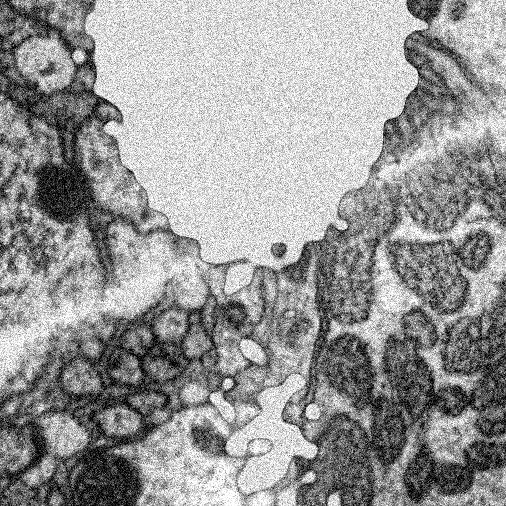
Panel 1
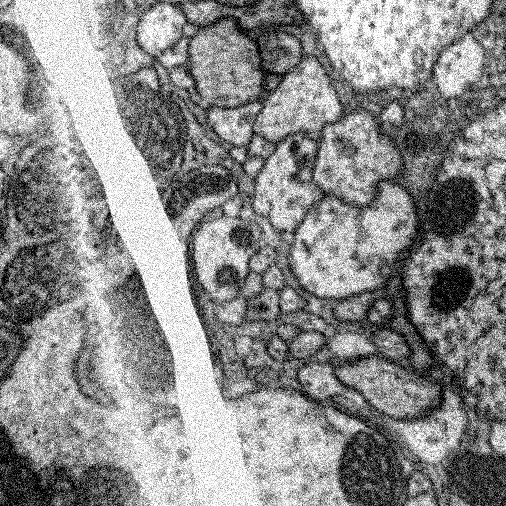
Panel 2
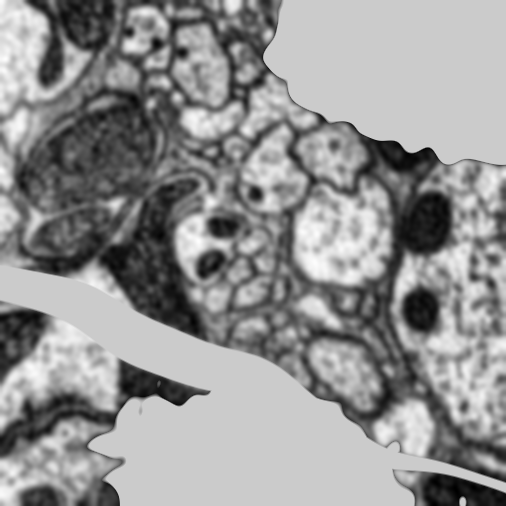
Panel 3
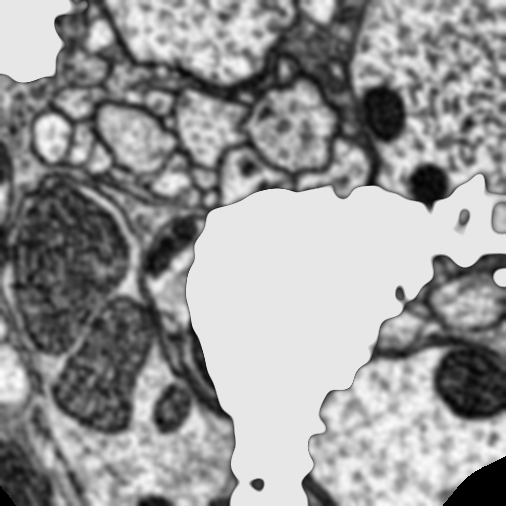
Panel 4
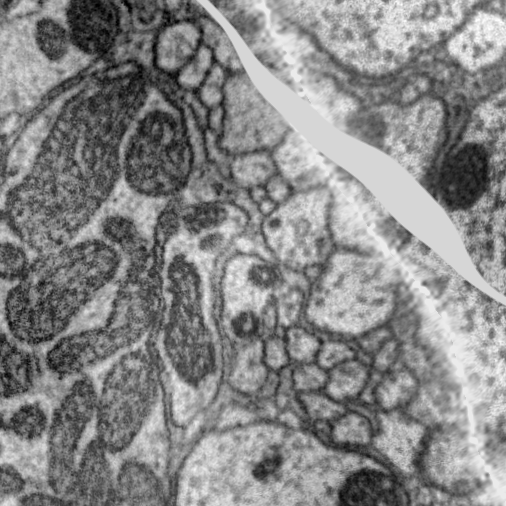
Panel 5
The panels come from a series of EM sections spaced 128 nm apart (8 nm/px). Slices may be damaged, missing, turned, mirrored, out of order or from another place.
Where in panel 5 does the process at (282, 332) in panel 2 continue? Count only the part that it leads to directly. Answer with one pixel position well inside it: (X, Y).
(308, 377)

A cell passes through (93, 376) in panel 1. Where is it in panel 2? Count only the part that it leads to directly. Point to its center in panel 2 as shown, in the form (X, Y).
(393, 347)

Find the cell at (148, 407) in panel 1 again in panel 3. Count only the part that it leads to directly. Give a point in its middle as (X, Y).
(253, 329)

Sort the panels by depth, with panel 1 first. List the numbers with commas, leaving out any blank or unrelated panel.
1, 5, 4, 2, 3

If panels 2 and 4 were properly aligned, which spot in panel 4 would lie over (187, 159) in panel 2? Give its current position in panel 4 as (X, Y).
(138, 244)

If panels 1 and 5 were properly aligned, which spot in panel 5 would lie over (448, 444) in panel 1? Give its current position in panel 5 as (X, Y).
(36, 462)

